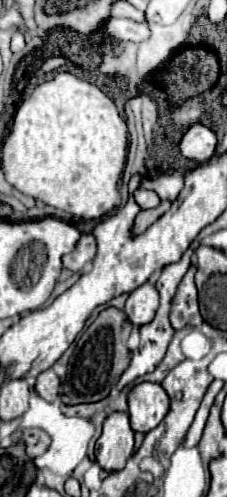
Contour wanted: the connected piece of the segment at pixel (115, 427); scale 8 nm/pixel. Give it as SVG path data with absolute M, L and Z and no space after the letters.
M114 412L106 418L102 436L96 440L96 462L106 470L122 470L134 452L134 432L126 412Z

